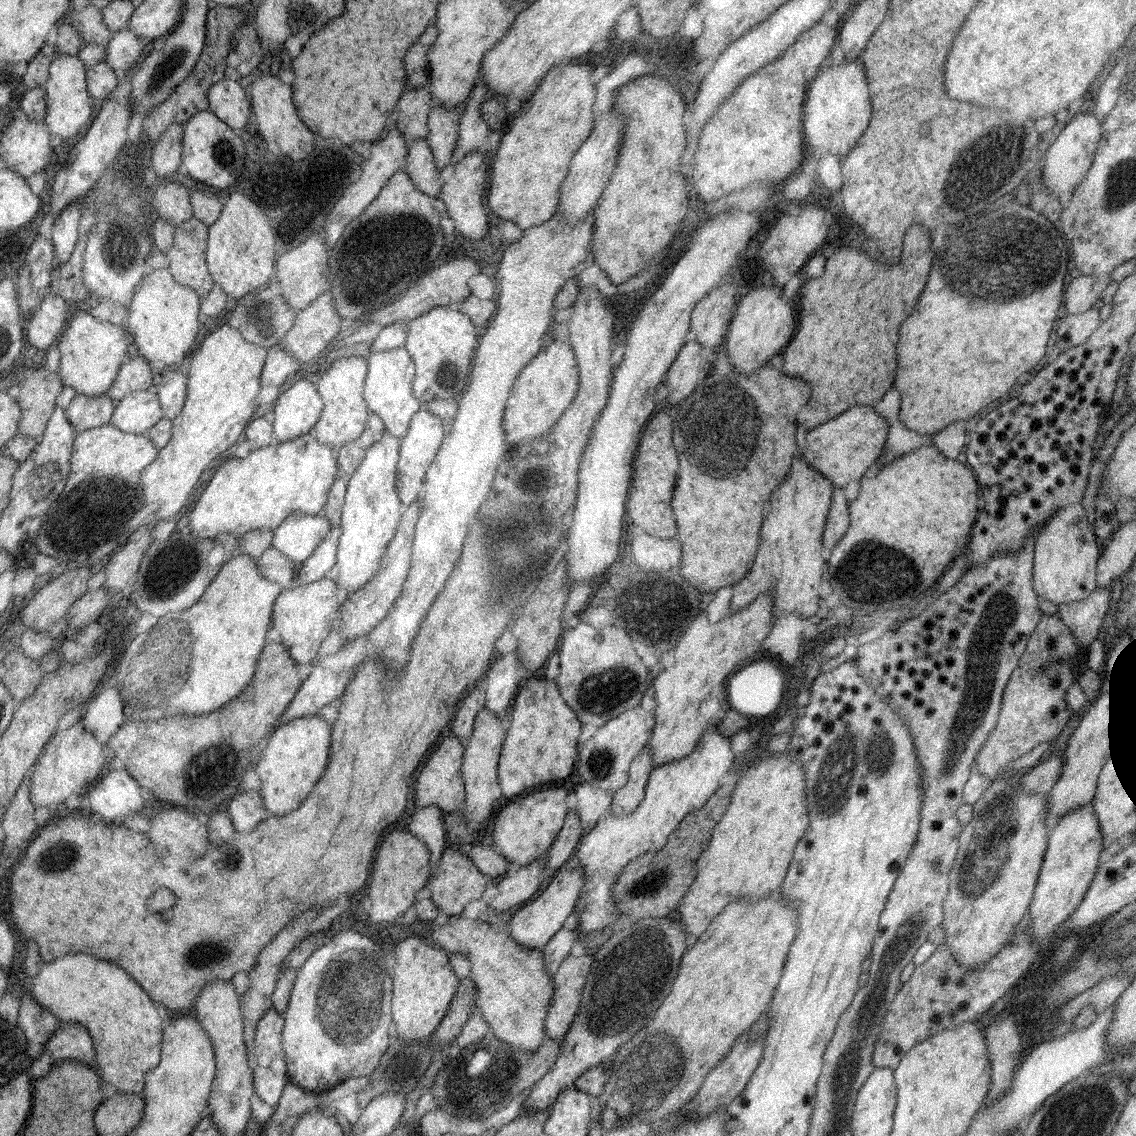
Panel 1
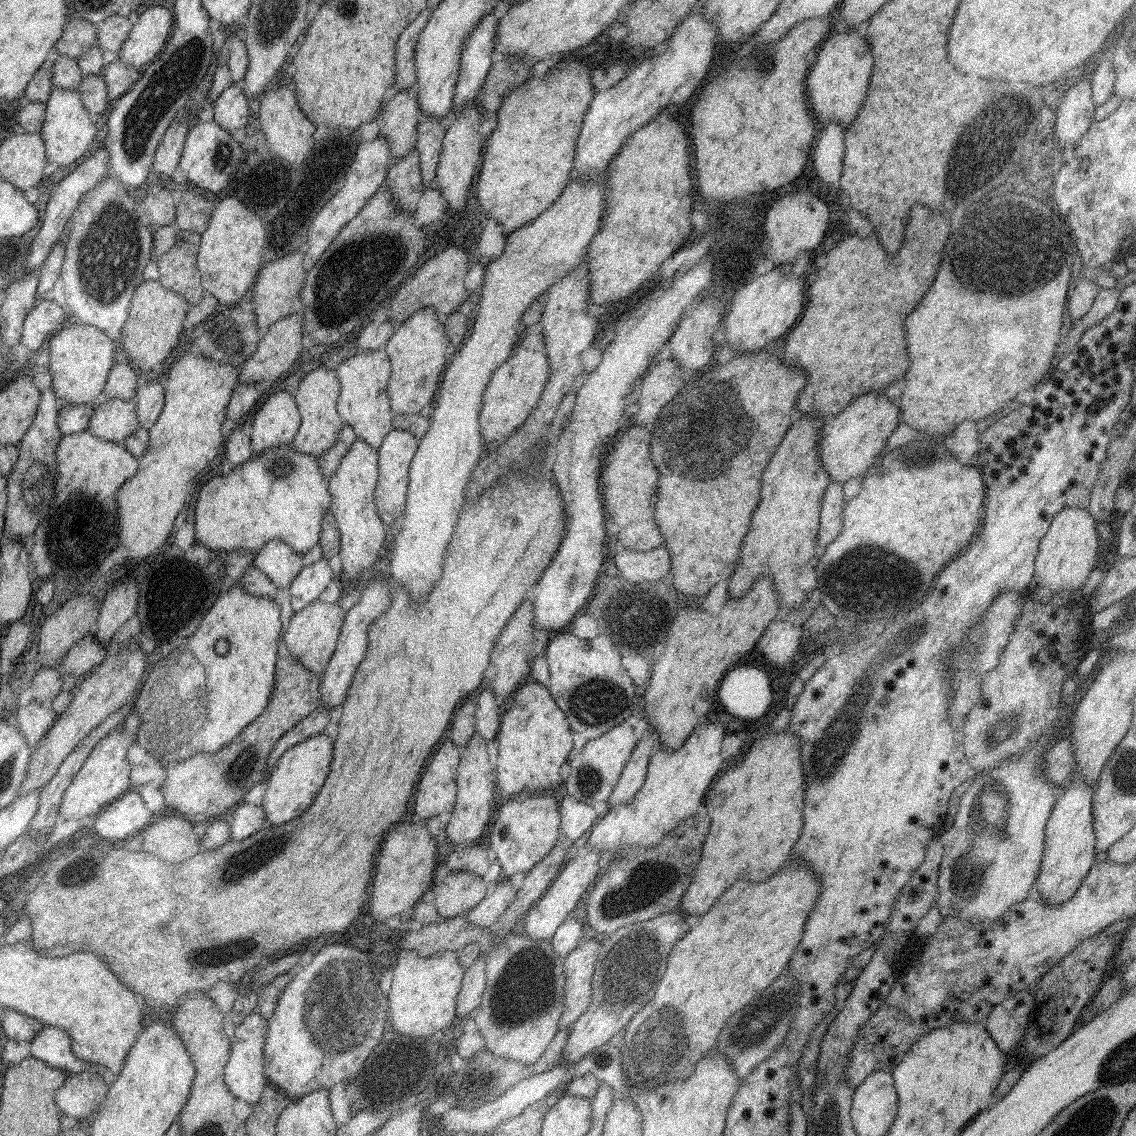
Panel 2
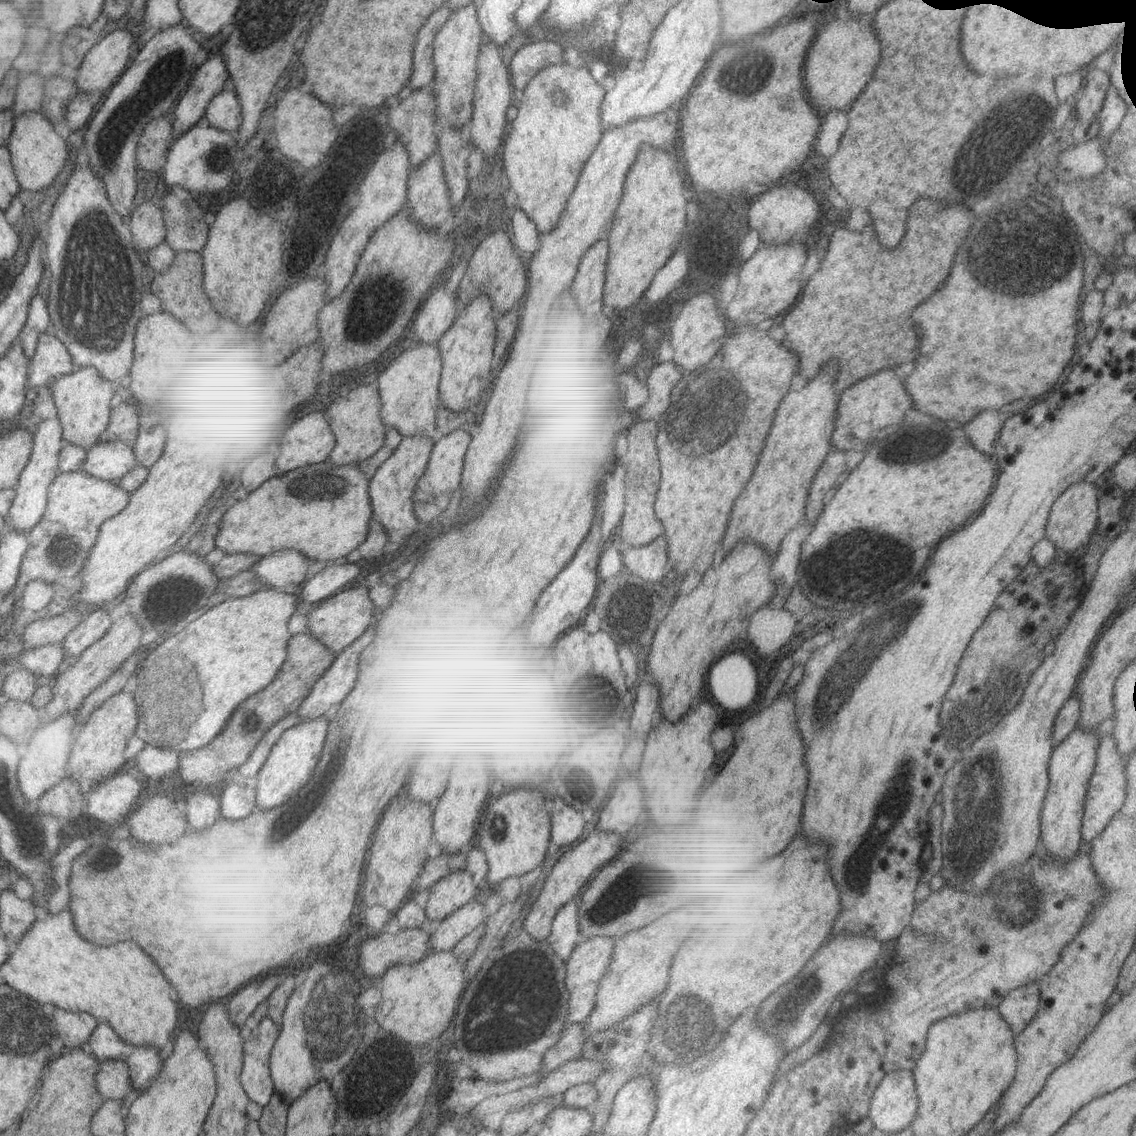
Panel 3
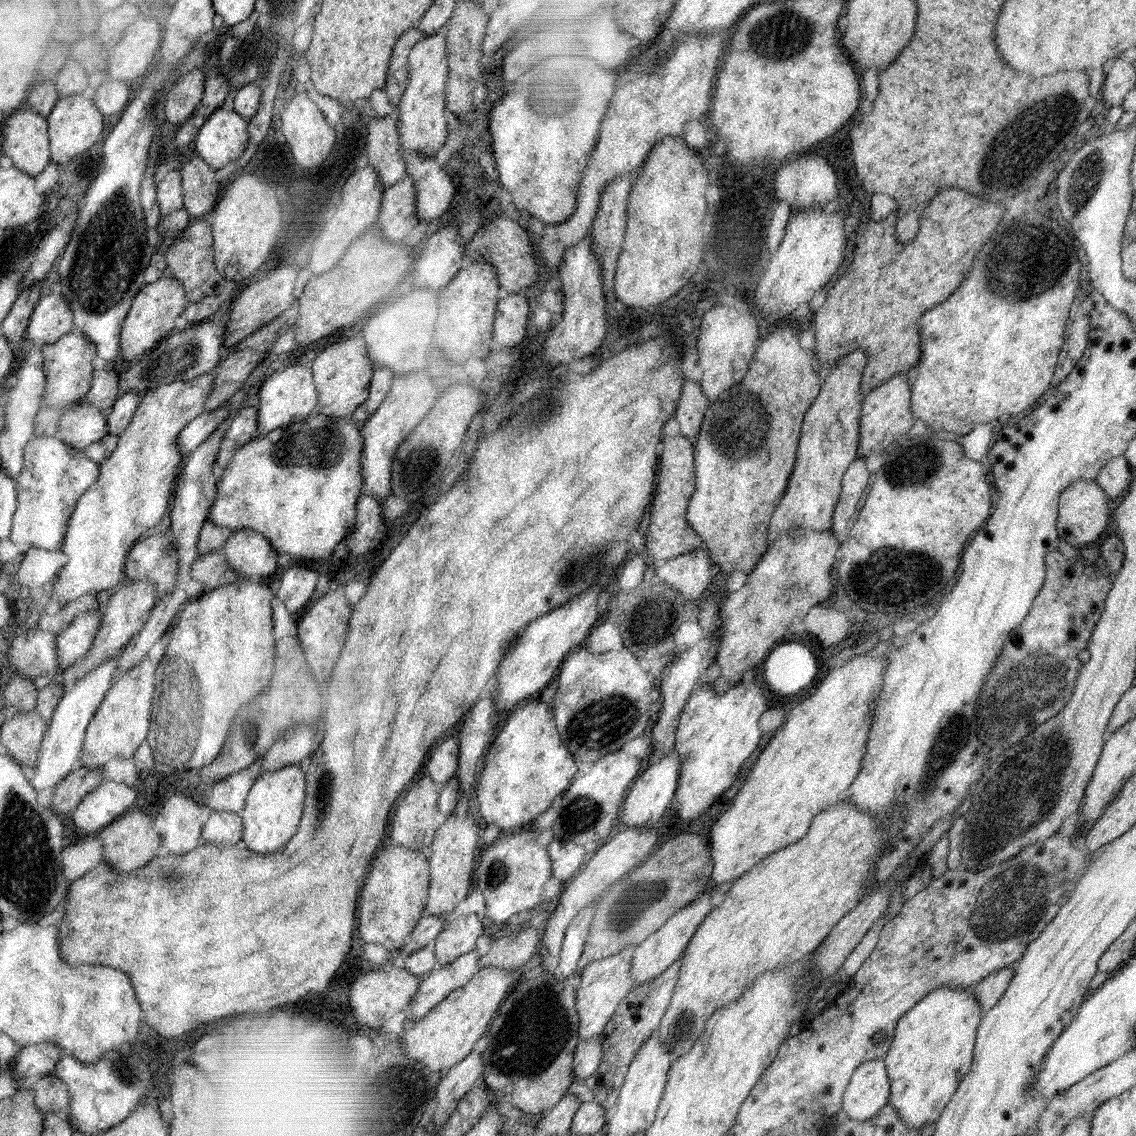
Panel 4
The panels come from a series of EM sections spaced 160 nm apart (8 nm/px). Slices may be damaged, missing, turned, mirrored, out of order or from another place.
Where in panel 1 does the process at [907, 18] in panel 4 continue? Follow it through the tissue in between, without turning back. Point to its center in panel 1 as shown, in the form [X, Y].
[838, 108]

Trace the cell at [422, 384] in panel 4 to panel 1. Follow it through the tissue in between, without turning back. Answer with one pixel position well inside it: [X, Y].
[372, 511]

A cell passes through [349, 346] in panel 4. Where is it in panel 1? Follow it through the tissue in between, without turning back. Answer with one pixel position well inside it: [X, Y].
[345, 414]

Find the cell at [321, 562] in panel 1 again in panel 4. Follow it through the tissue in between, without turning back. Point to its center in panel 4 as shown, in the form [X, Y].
[298, 588]

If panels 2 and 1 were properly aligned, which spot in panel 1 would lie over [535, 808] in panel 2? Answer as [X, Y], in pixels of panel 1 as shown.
[536, 805]

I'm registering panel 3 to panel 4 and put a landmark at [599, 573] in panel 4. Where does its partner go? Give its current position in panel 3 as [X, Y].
[581, 563]

